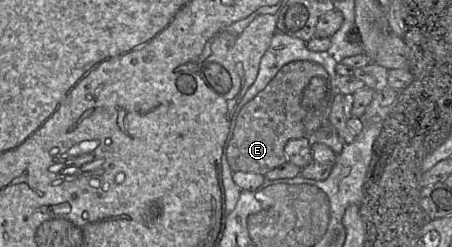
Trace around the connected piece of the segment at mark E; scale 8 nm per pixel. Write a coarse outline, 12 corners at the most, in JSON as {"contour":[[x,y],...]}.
{"contour":[[308,60],[287,63],[239,111],[226,158],[234,172],[284,164],[306,120],[347,144],[344,94]]}

